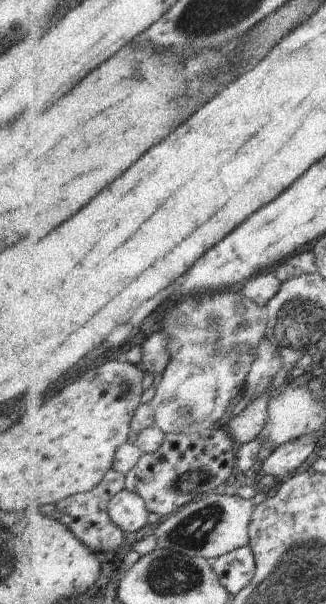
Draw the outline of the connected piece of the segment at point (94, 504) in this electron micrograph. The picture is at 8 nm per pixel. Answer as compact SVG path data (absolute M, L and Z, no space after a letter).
M109 470L106 478L94 490L81 493L63 500L57 504L39 507L26 507L25 513L47 514L49 518L55 518L58 522L63 522L83 544L87 544L93 552L113 552L123 544L125 534L121 528L115 526L114 520L110 518L109 507L111 500L126 490L126 476L117 470Z

